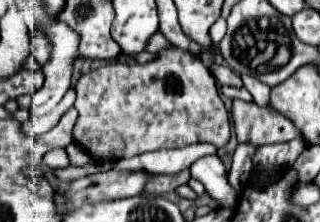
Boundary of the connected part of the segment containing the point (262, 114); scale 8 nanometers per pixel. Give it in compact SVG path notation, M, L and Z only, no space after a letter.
M233 100L233 122L239 142L265 146L281 144L299 138L299 130L291 126L289 118L283 118L271 106L257 106L255 102Z

